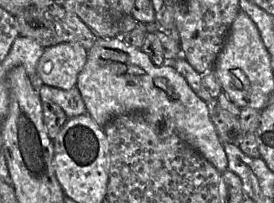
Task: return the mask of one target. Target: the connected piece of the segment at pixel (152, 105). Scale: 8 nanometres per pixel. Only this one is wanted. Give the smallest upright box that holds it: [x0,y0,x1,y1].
[77,37,228,173]

